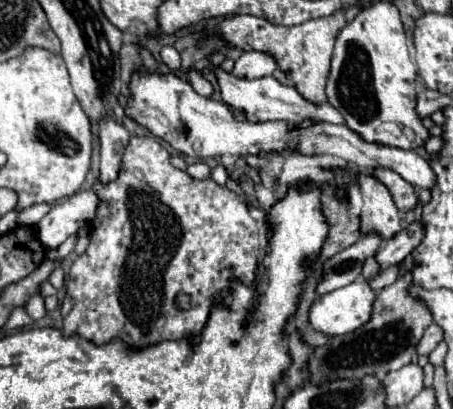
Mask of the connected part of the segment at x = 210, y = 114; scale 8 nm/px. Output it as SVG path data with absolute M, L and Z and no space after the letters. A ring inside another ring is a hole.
M172 72L134 74L130 82L130 104L126 108L126 114L132 116L144 128L148 128L154 136L168 142L174 150L190 158L216 158L216 156L246 158L248 154L292 150L304 156L332 154L364 168L366 172L374 168L388 168L400 174L406 182L410 182L416 188L430 190L436 180L428 162L422 156L418 156L414 150L402 150L402 148L390 148L384 144L366 142L348 126L316 122L308 128L296 128L290 122L262 122L262 124L238 122L234 120L230 108L224 102L198 96L186 80L182 80Z

